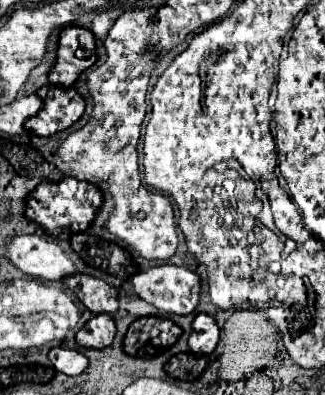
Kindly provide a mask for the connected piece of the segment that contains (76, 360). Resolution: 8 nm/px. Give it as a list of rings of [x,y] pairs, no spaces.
[[[55,347],[49,351],[49,359],[55,365],[57,371],[65,373],[65,375],[79,375],[87,369],[89,359],[73,349],[65,349],[65,347]]]

